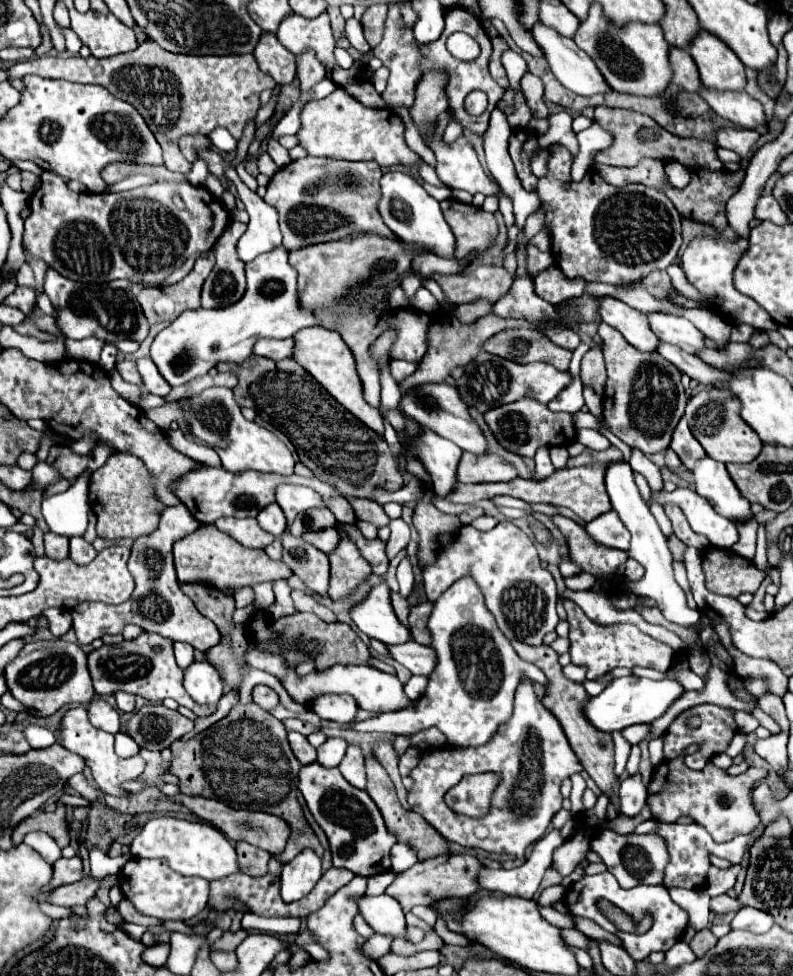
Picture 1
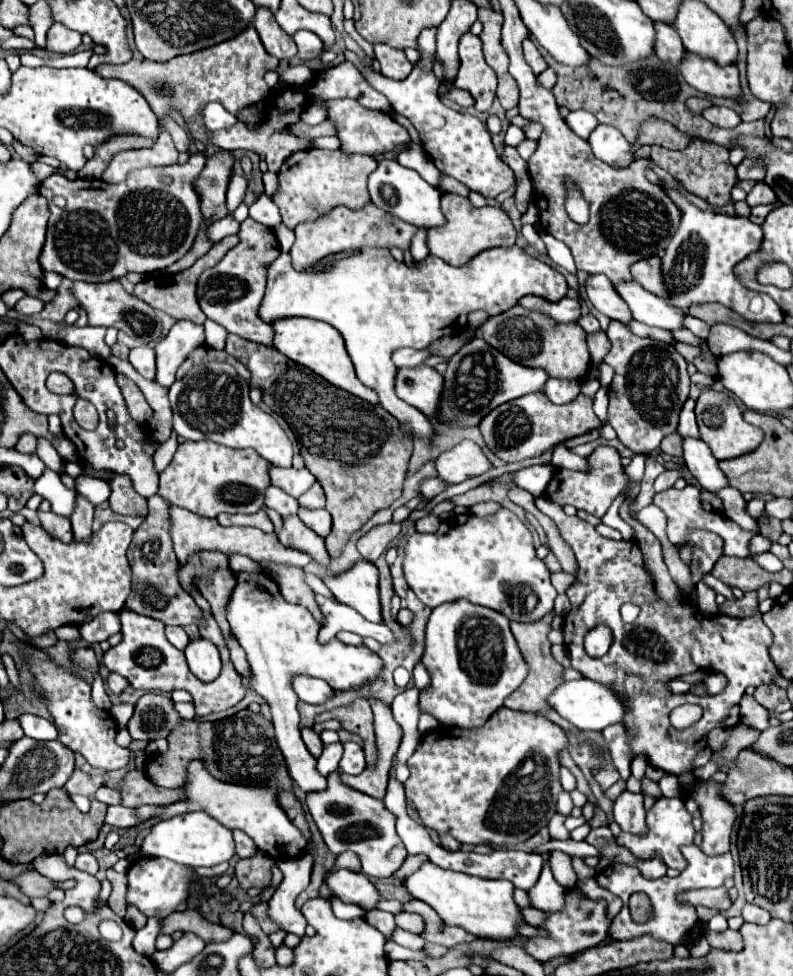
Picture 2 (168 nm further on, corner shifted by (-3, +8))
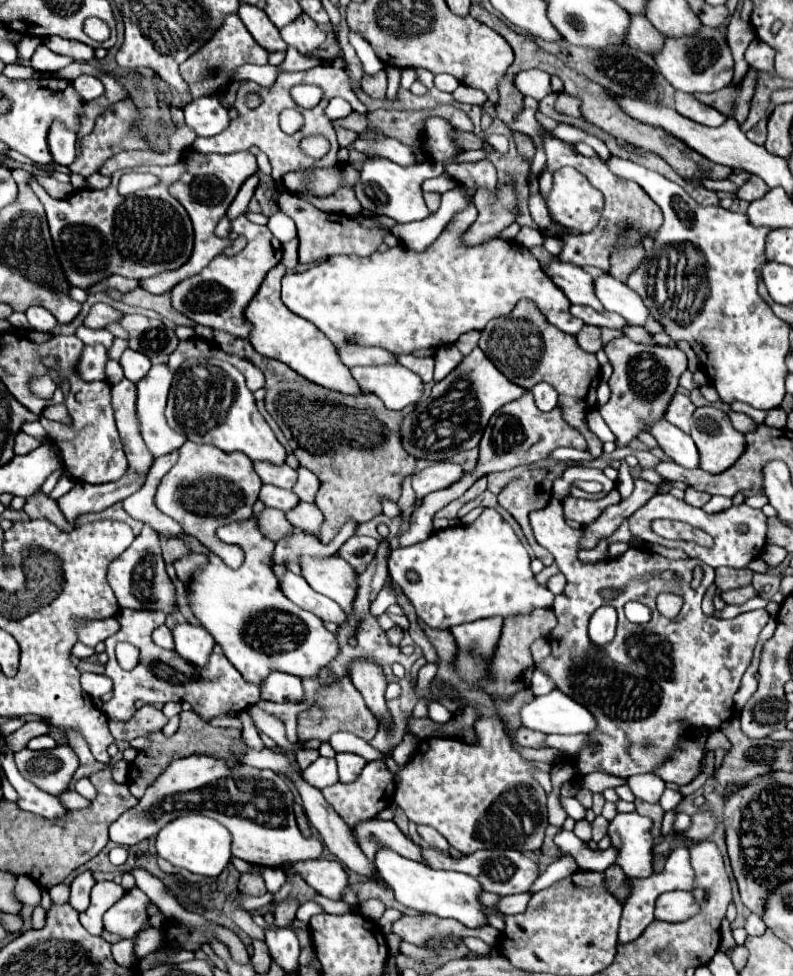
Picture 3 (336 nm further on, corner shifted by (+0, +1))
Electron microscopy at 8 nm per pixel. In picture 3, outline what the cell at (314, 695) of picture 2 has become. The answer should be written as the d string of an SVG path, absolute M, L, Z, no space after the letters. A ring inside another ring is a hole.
M274 672L266 678L264 686L262 686L262 700L270 700L270 702L302 702L304 700L304 686L302 680L292 676L292 674L284 674L284 672Z

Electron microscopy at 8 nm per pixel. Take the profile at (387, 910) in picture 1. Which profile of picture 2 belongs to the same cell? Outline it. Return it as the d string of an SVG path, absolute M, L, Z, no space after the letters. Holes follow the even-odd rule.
M337 869L325 873L325 883L333 897L343 903L359 905L367 911L375 909L375 903L381 899L375 885L363 873L355 873L349 869Z

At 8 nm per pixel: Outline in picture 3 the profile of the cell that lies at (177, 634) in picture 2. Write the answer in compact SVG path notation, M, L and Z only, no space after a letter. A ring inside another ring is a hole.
M166 626L156 628L154 634L152 634L152 640L154 640L158 646L166 648L166 650L174 650L174 636L172 636L172 632L170 632Z

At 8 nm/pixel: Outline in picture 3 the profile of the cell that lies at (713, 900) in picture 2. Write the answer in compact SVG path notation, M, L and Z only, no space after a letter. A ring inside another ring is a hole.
M666 892L656 902L656 918L666 922L684 922L698 914L700 904L692 892Z

